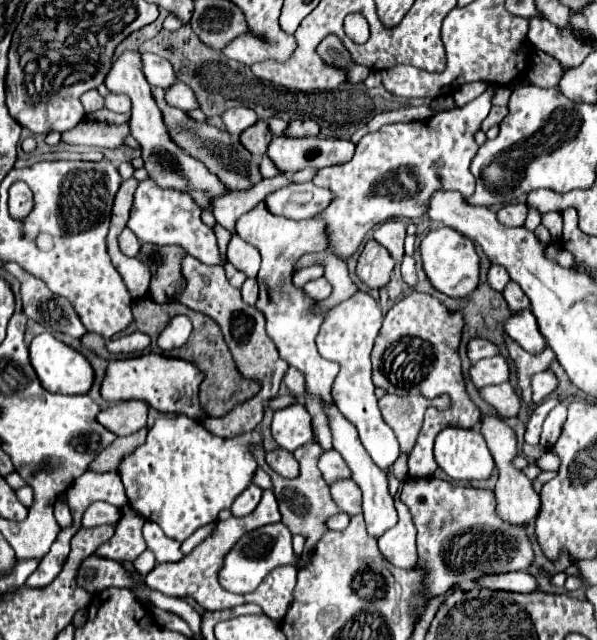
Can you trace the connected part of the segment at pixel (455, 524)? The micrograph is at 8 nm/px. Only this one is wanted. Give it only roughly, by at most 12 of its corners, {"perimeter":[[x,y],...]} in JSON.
{"perimeter":[[407,477],[423,603],[527,571],[525,525],[491,489]]}

